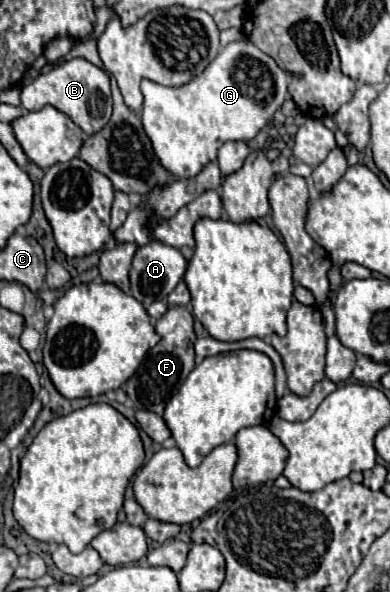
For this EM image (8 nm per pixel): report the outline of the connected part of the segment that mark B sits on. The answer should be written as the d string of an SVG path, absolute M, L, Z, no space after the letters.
M69 59L53 67L51 71L35 77L33 83L25 85L21 89L21 103L27 111L39 111L45 105L53 105L55 109L67 113L73 119L73 123L79 125L87 135L91 135L93 131L97 133L99 129L103 129L103 125L107 125L107 121L111 119L113 101L109 75L105 73L105 69L95 67L87 59Z

